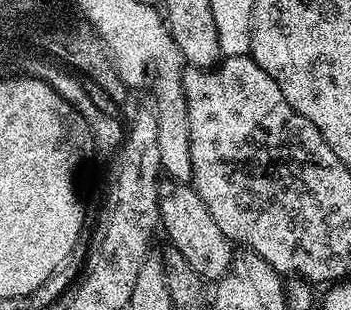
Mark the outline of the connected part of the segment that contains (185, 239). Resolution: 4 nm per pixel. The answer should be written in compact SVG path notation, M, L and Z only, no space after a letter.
M159 182L158 218L161 230L166 230L166 235L170 238L167 239L169 246L180 249L180 254L184 261L188 261L190 270L198 274L203 281L217 281L226 274L232 258L232 244L224 237L224 233L220 233L220 225L212 221L208 205L200 201L190 183Z

